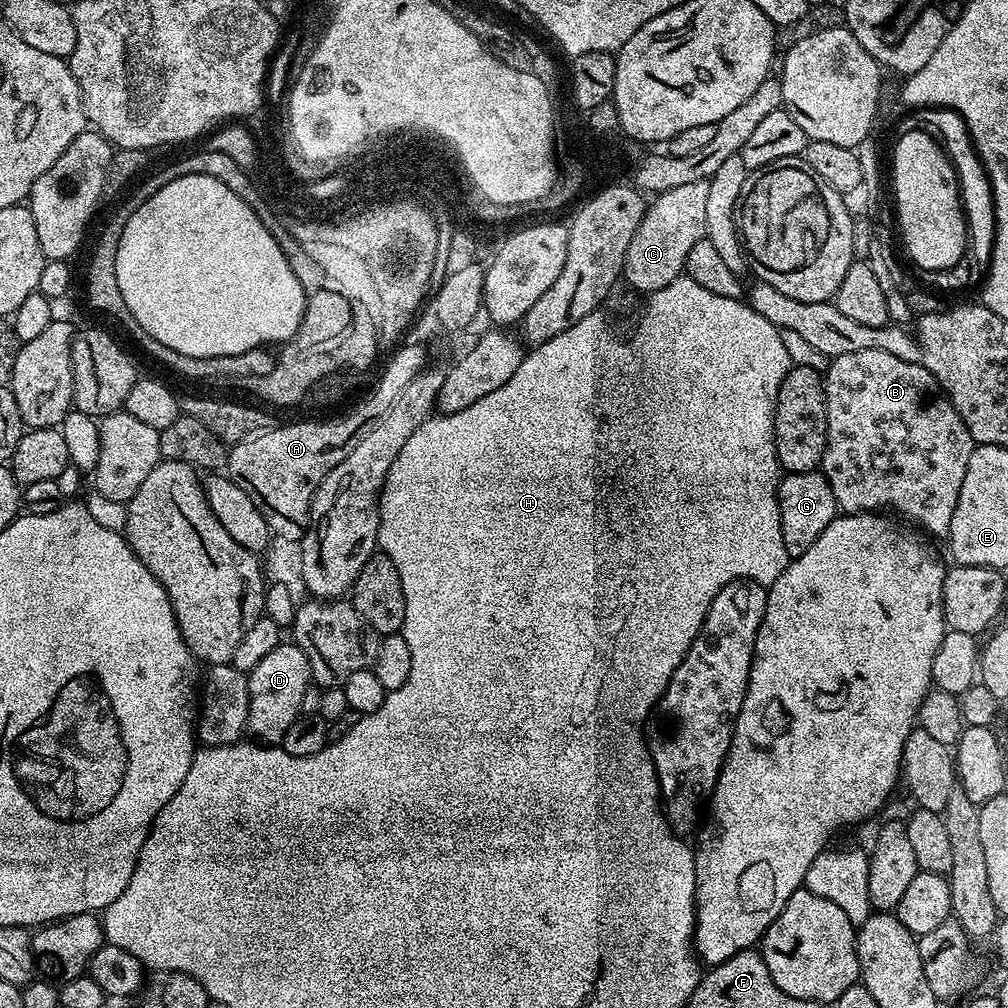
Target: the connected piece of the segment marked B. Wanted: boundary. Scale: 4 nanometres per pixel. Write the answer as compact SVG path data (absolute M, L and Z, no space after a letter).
M881 348L847 352L831 357L827 364L828 372L823 373L823 378L828 444L824 447L820 468L826 482L830 482L830 490L834 490L837 509L844 514L877 510L901 512L896 514L909 516L904 518L925 533L947 537L974 442L940 383L917 361L903 360Z

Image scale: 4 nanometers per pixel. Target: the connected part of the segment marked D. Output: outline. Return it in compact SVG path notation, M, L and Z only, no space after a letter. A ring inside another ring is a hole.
M282 642L254 670L247 673L250 706L248 707L249 733L253 732L257 741L268 746L276 746L283 741L286 730L290 730L290 722L300 715L302 693L313 683L310 662L306 662L306 654L297 644Z

